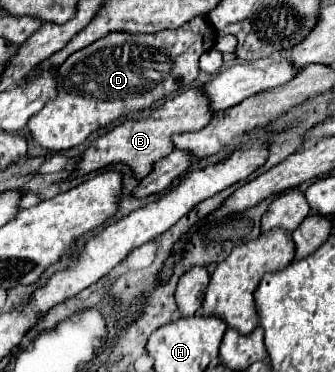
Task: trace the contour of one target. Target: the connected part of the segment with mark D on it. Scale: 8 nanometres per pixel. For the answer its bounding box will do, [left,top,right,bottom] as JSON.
[29,17,215,151]

